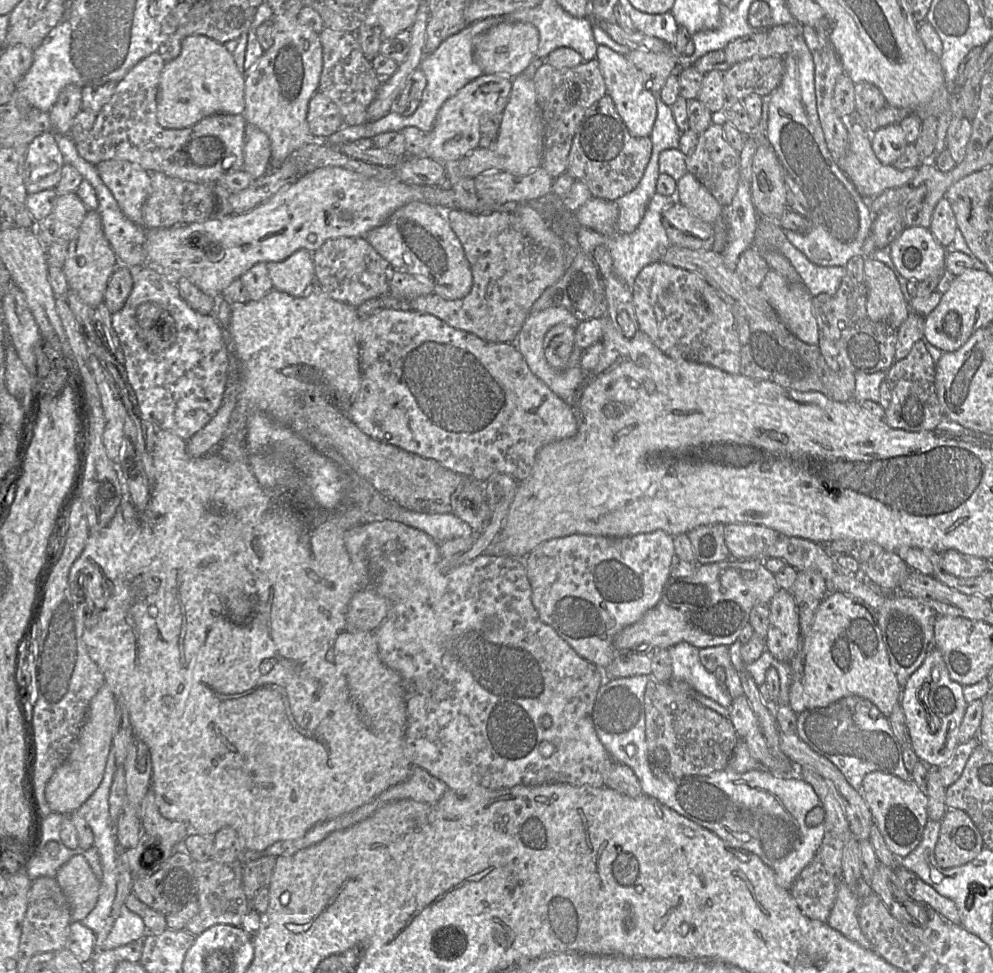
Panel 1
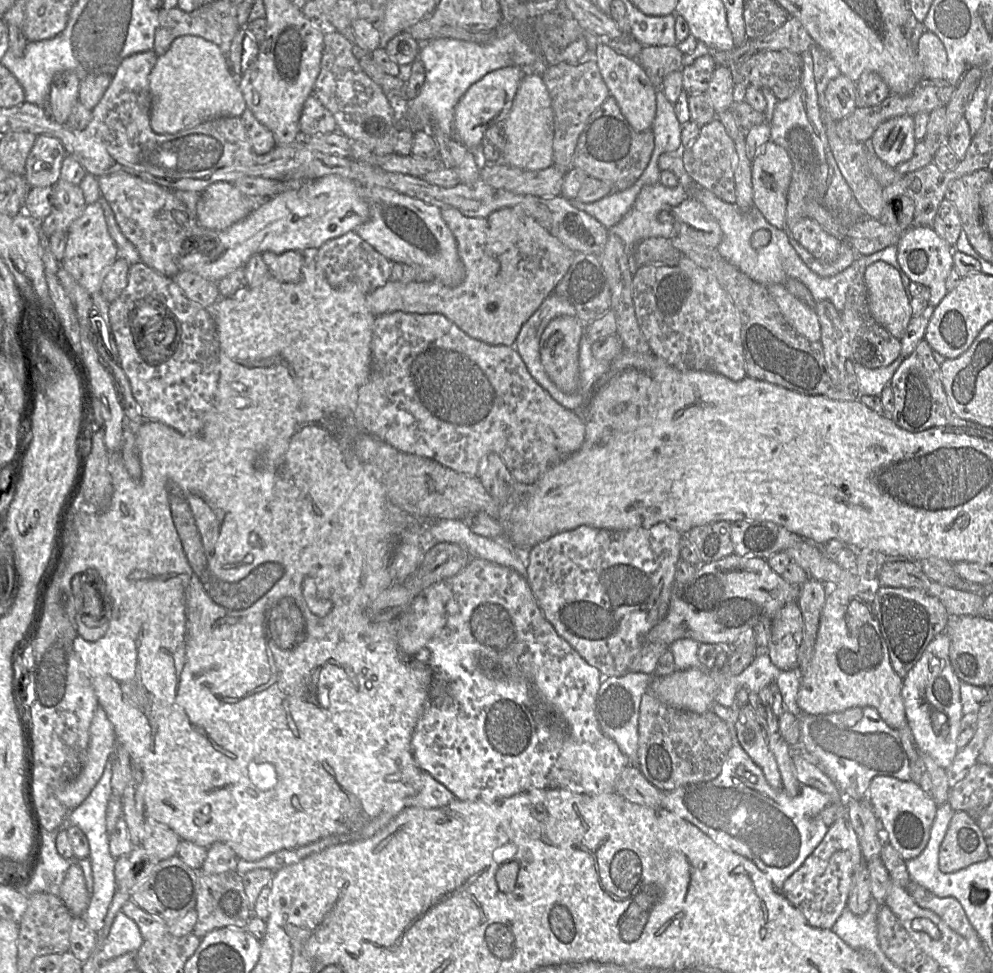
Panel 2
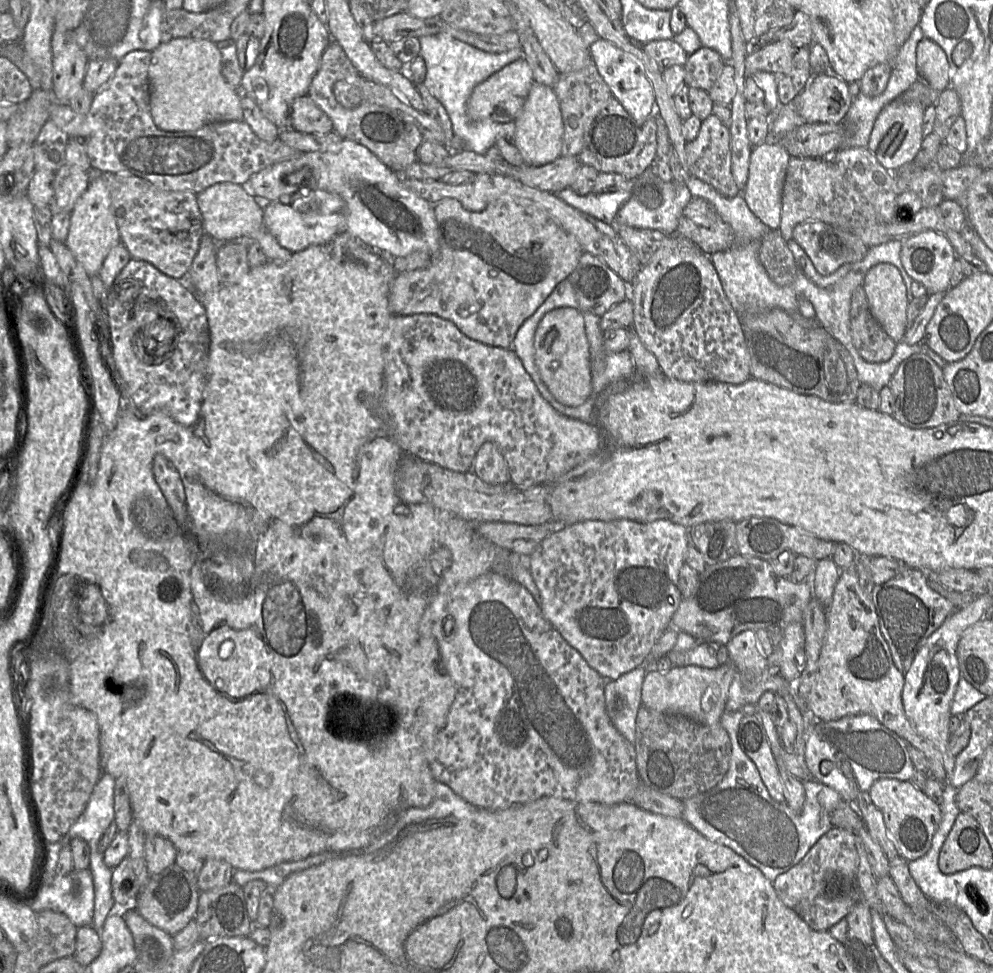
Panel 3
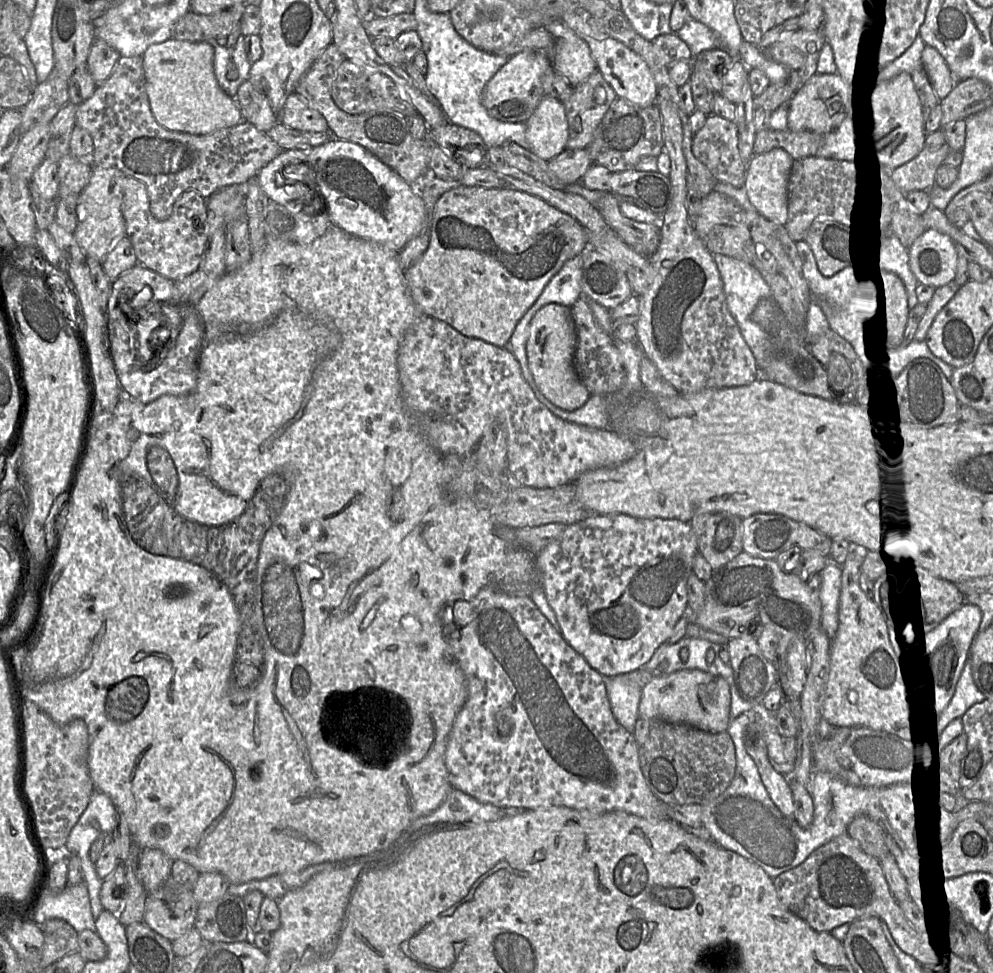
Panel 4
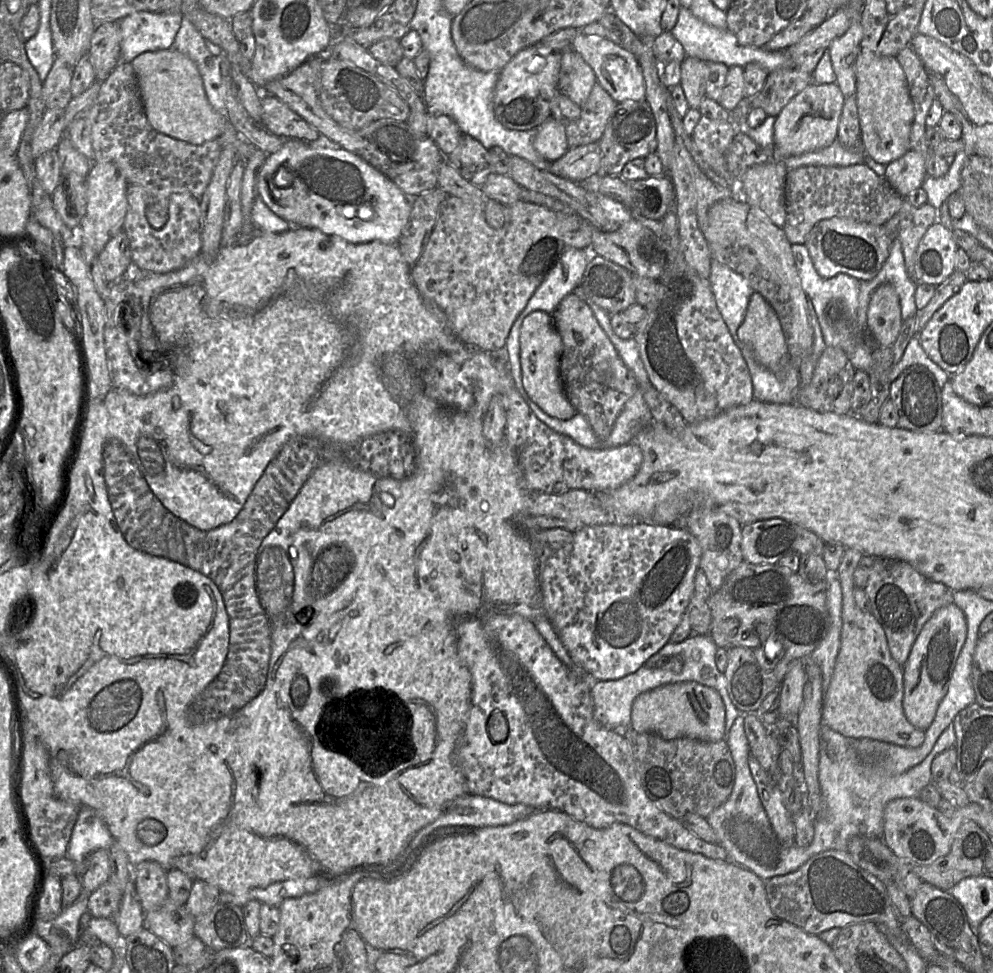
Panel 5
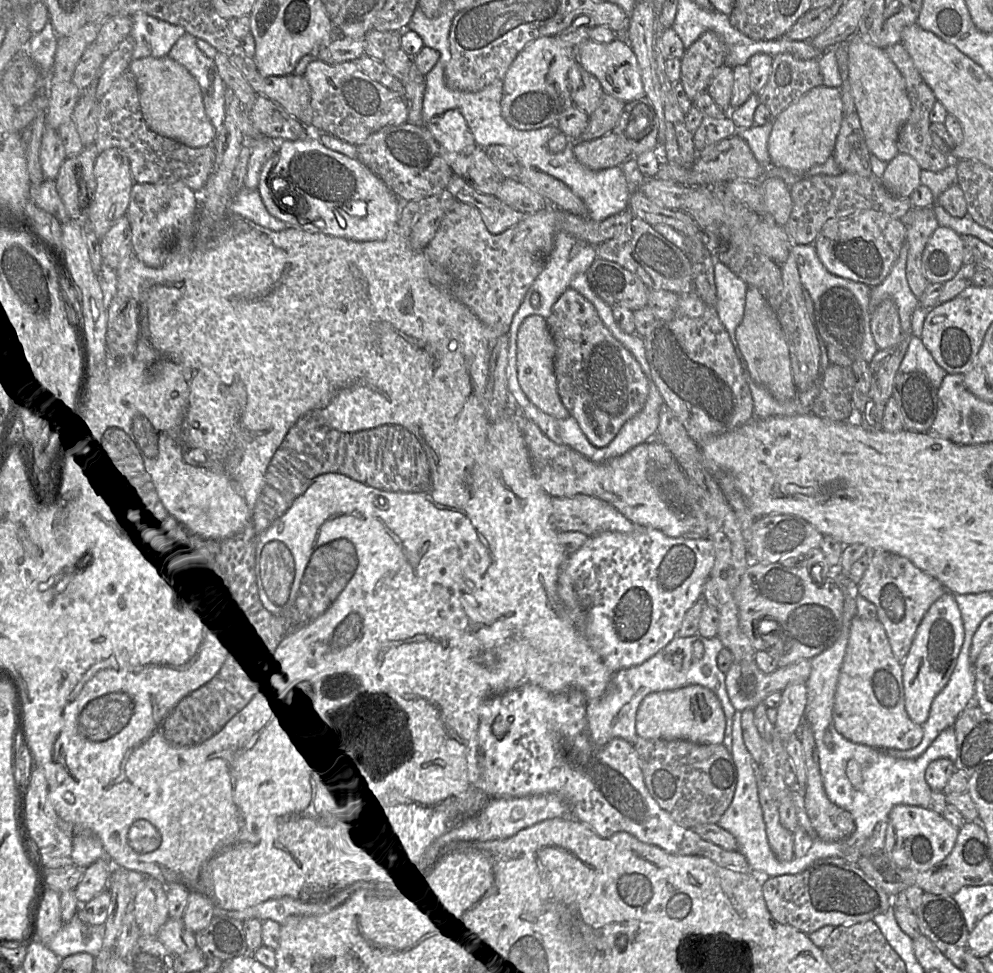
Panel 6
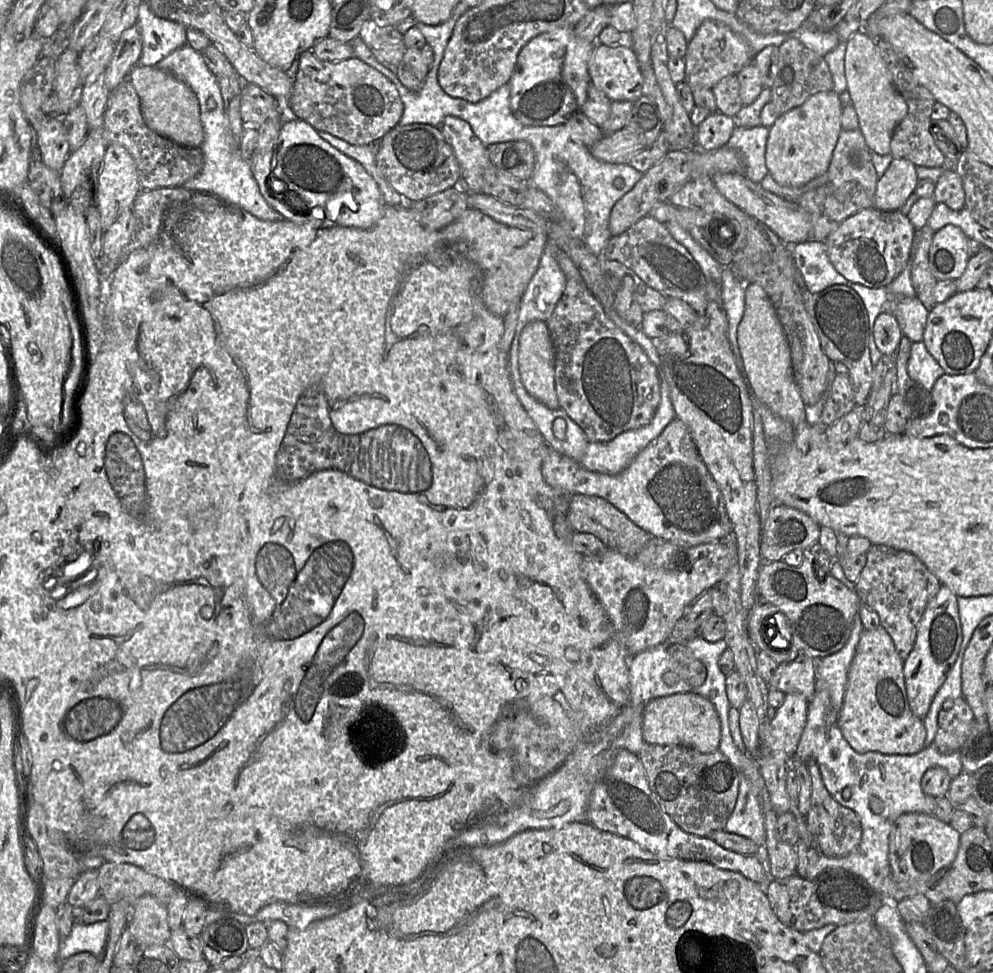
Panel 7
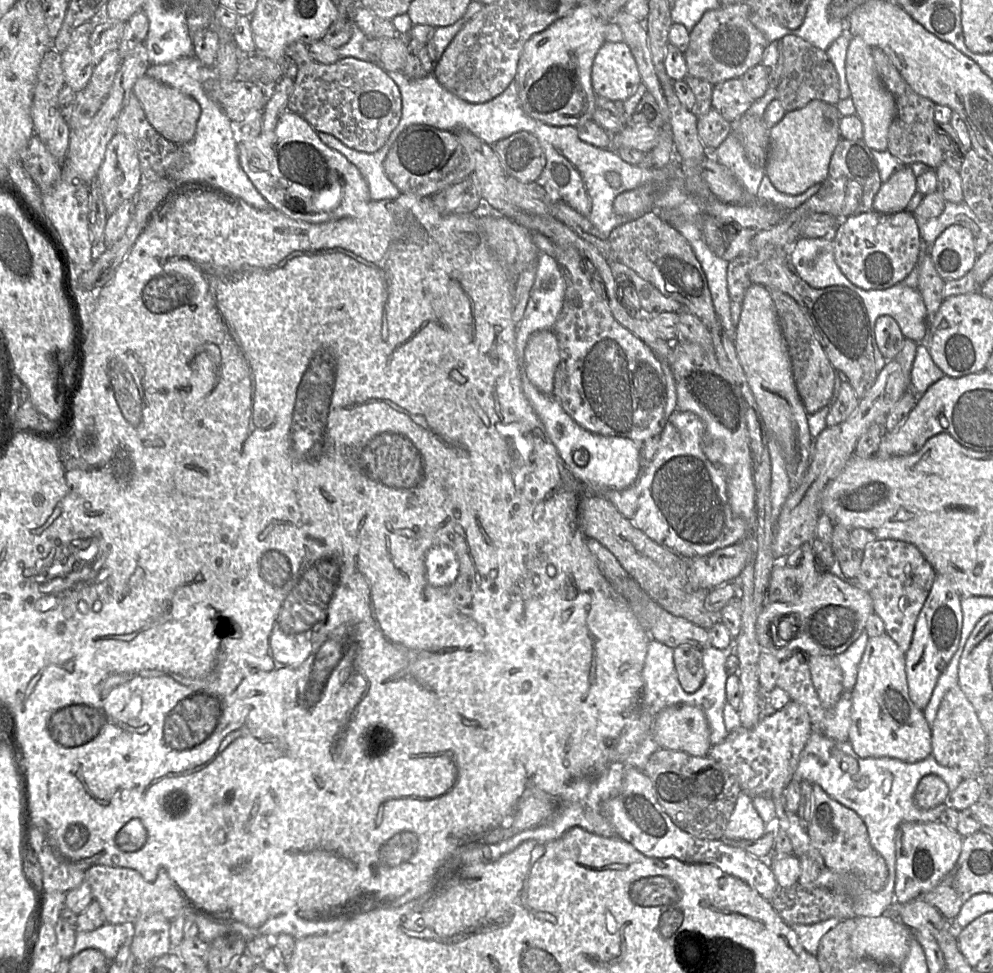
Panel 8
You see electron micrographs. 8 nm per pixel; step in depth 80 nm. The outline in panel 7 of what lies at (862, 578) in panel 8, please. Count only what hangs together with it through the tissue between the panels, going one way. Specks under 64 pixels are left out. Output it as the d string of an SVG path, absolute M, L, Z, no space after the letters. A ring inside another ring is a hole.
M871 545L866 559L855 591L861 604L879 615L881 626L890 635L898 655L904 661L914 646L925 608L938 593L941 583L916 556L907 551L885 545Z

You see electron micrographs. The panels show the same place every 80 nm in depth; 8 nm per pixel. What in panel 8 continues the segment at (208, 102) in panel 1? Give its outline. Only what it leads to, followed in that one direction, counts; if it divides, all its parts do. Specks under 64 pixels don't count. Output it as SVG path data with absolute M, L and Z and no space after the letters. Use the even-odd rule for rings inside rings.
M146 75L136 81L133 90L148 122L161 136L178 145L187 144L193 139L200 117L200 106L194 98Z

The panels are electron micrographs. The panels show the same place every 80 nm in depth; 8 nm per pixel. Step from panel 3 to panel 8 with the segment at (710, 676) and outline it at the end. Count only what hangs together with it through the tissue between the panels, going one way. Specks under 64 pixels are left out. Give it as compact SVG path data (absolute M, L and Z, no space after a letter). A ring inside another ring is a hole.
M690 705L661 710L654 719L651 735L659 748L683 751L693 756L707 756L712 746L705 714Z

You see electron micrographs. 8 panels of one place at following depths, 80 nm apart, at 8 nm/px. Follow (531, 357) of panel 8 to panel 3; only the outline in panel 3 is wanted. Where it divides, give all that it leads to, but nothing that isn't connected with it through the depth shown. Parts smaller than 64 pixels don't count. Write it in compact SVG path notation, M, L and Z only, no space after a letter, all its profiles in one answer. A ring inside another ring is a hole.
M556 308L544 315L534 336L534 360L543 383L560 404L577 407L589 398L590 352L583 316L577 308Z

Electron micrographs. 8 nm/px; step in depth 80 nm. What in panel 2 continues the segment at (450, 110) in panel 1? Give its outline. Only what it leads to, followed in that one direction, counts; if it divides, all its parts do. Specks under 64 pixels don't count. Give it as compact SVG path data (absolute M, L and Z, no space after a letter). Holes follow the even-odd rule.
M507 66L485 74L472 84L455 106L454 138L467 148L482 147L486 129L494 123L504 123L507 118L525 72L521 67Z

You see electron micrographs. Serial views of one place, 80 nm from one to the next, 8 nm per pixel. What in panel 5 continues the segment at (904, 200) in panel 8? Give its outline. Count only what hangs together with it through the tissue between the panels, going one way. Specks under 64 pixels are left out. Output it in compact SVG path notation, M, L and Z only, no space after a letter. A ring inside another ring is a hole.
M909 150L901 158L886 165L884 179L897 194L906 198L912 191L922 187L926 176L925 156Z

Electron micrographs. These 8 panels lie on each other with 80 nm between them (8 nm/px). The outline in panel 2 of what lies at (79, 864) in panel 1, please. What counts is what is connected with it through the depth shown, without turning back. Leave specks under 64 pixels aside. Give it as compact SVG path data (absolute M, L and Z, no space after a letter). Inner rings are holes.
M77 864L68 868L60 886L59 898L73 917L81 917L87 909L91 896L87 892L83 872Z

